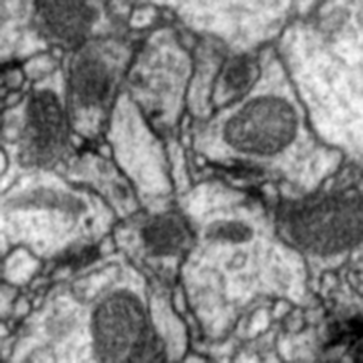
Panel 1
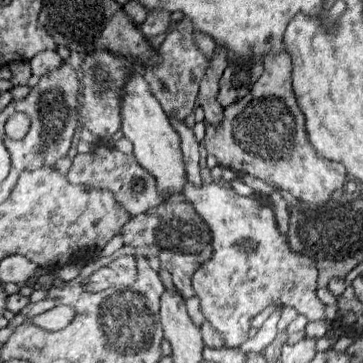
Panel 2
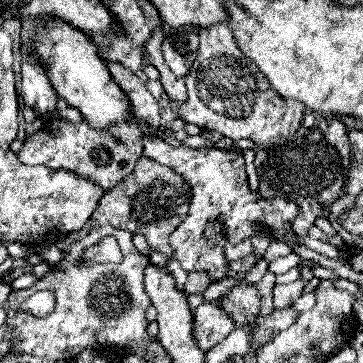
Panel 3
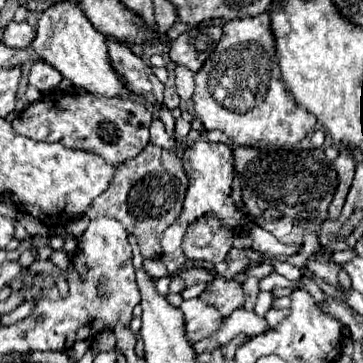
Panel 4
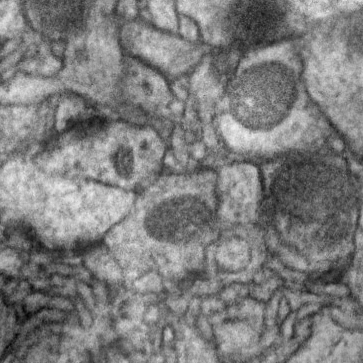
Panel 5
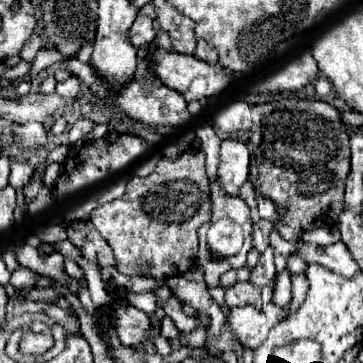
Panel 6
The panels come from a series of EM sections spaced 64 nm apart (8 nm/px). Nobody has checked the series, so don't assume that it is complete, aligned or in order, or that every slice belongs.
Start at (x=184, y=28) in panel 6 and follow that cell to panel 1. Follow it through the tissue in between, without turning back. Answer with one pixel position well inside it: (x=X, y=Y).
(x=156, y=81)

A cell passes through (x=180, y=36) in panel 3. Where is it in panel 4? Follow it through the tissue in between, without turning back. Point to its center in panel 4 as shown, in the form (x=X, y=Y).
(x=191, y=50)

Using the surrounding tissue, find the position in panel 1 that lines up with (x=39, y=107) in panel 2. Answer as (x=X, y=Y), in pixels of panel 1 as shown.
(x=34, y=112)

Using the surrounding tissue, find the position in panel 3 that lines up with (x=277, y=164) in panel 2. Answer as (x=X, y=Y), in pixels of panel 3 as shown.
(x=245, y=117)

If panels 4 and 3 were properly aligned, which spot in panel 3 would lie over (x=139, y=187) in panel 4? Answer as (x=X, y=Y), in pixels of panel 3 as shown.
(x=141, y=201)

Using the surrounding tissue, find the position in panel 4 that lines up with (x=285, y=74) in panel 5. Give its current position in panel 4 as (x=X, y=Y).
(x=265, y=52)

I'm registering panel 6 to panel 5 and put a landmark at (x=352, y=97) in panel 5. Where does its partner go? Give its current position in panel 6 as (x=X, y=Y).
(x=338, y=39)

